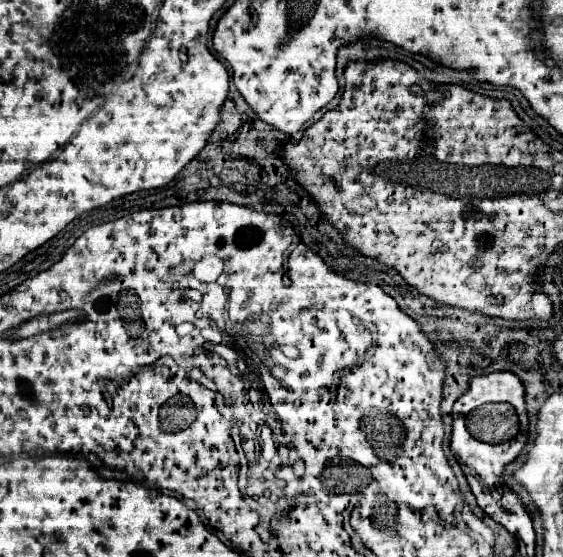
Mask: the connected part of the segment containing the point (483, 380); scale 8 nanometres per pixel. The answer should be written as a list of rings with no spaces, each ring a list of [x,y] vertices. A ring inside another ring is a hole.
[[[492,372],[472,378],[468,390],[456,402],[508,402],[516,408],[516,414],[520,414],[520,426],[528,428],[524,386],[516,374]]]

